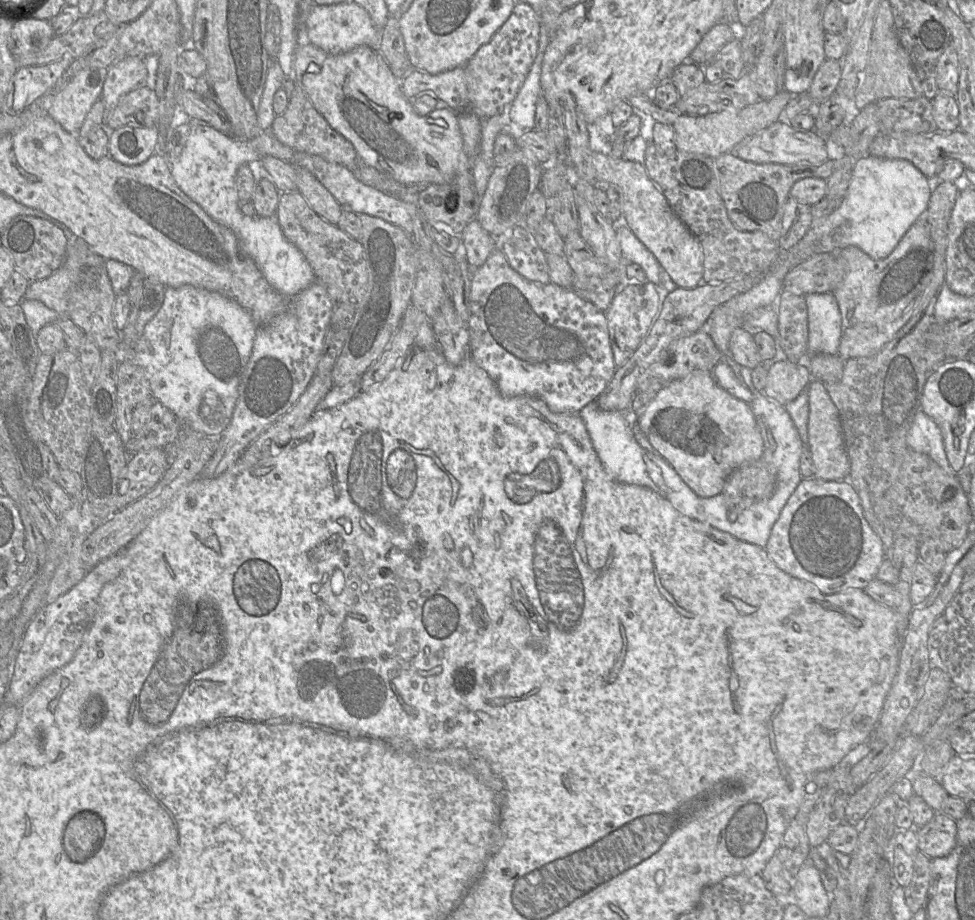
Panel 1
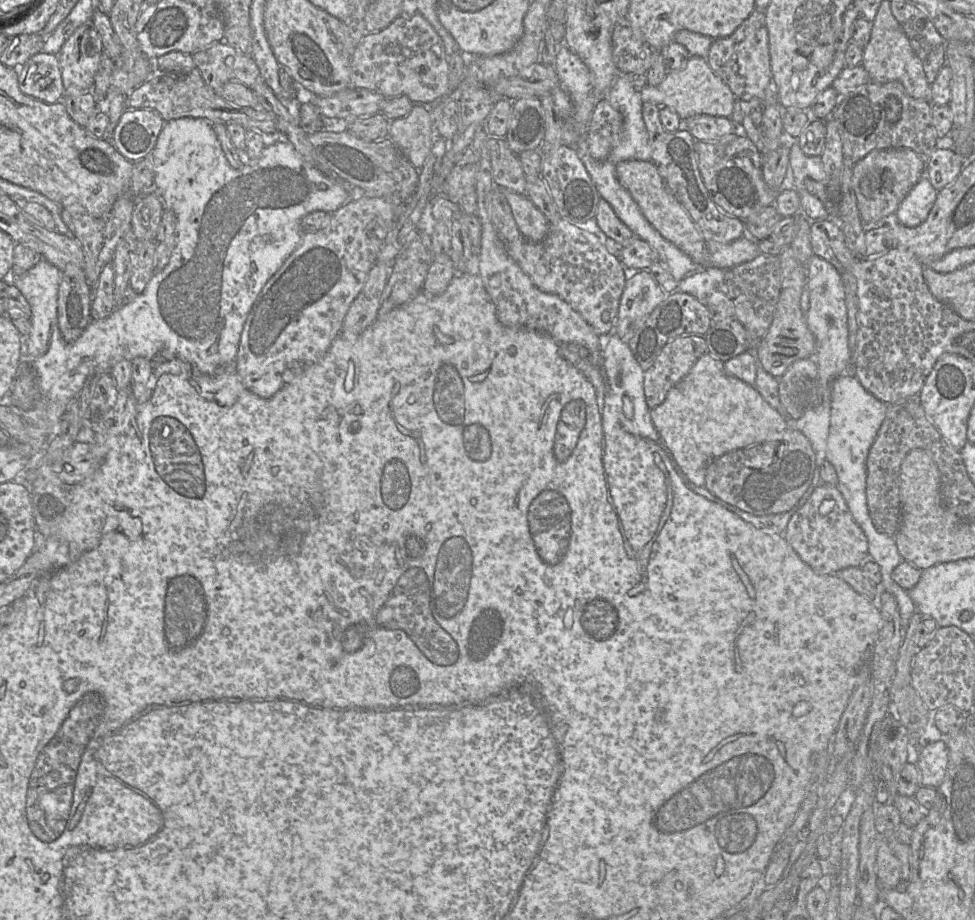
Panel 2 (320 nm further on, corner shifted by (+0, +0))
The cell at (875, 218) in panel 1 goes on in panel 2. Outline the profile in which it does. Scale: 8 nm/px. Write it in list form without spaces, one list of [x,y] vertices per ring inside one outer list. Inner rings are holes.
[[[924,175],[910,190],[895,212],[895,217],[904,226],[913,228],[921,225],[928,217],[938,191]]]

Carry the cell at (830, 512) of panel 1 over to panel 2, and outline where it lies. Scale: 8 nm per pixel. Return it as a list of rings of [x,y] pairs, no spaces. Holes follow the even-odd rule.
[[[821,483],[790,518],[783,533],[800,559],[819,574],[835,575],[848,567],[860,567],[868,555],[868,541],[855,522],[837,486]]]

